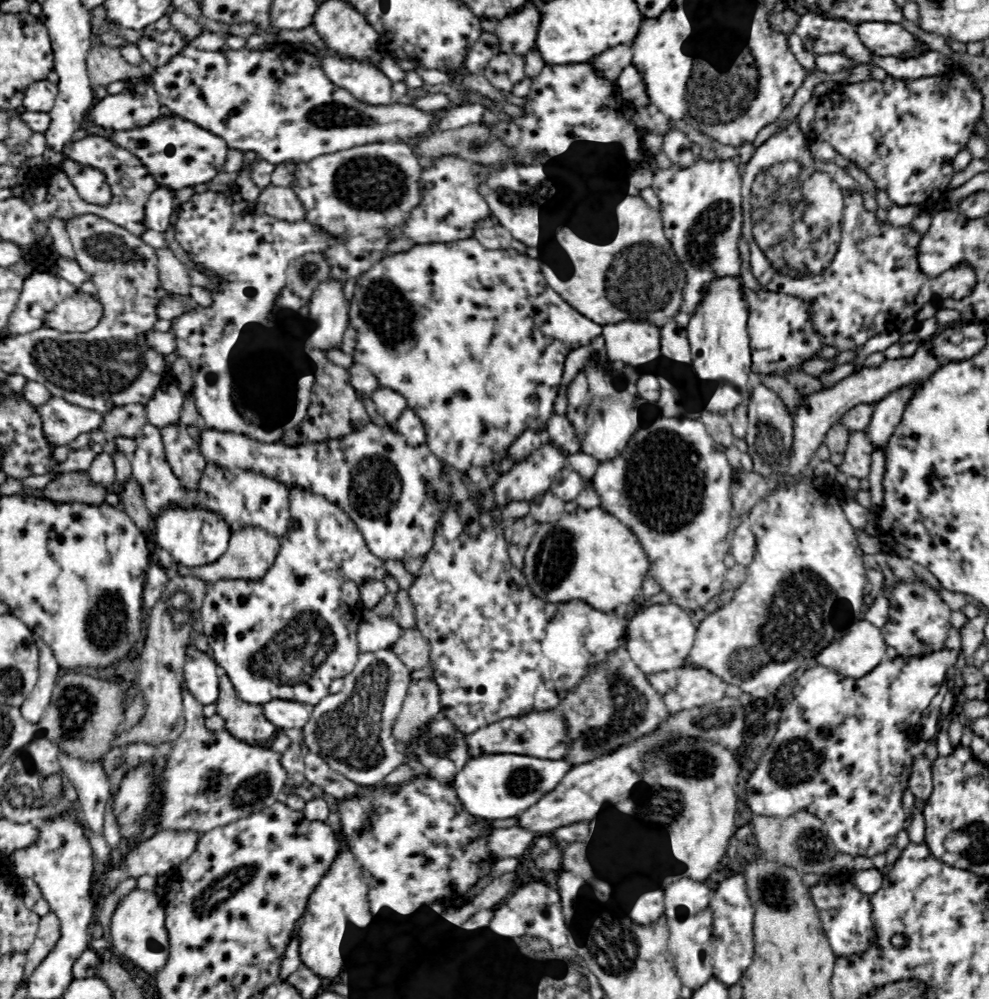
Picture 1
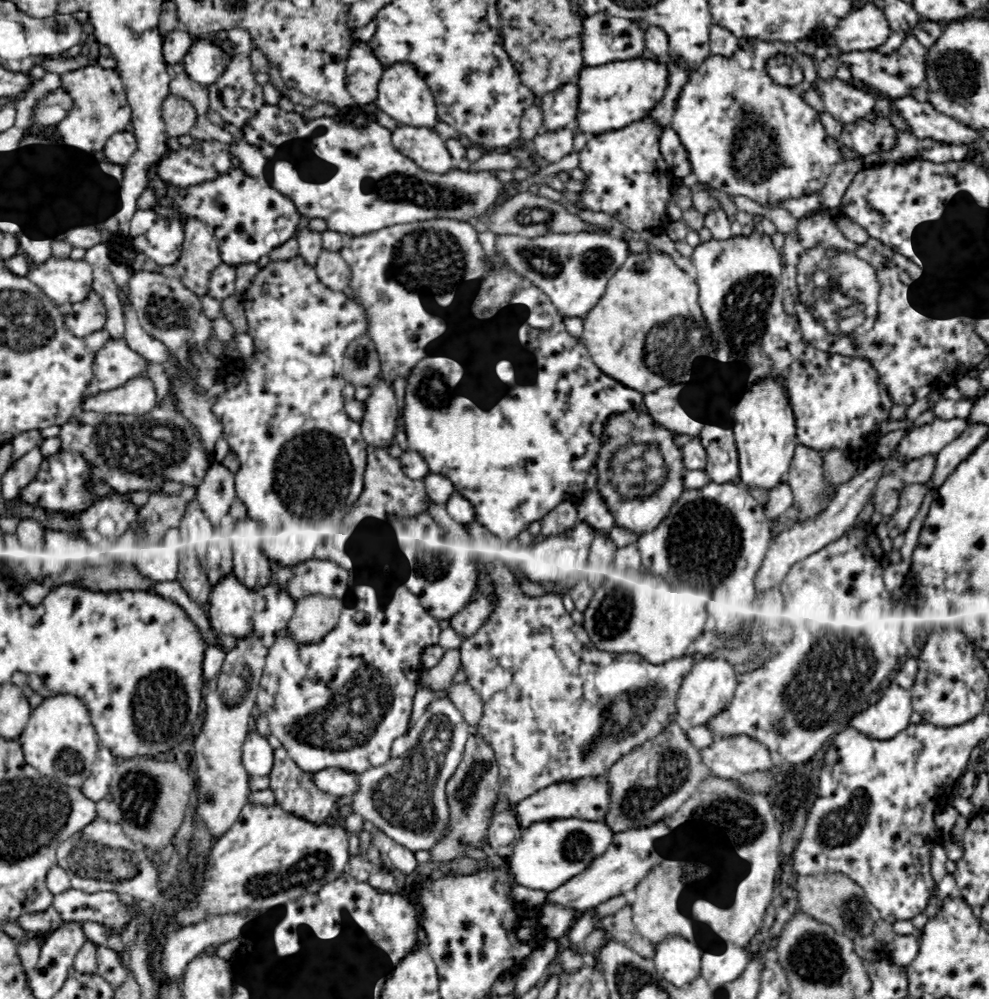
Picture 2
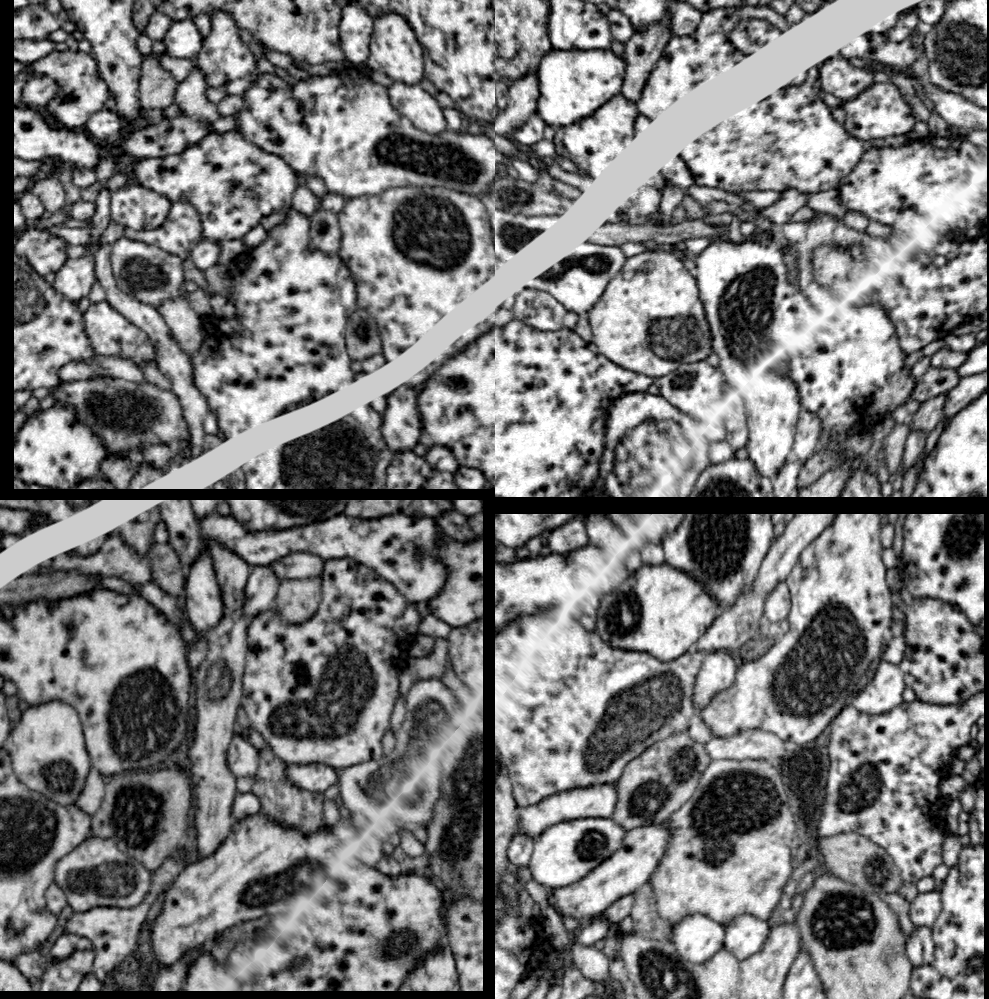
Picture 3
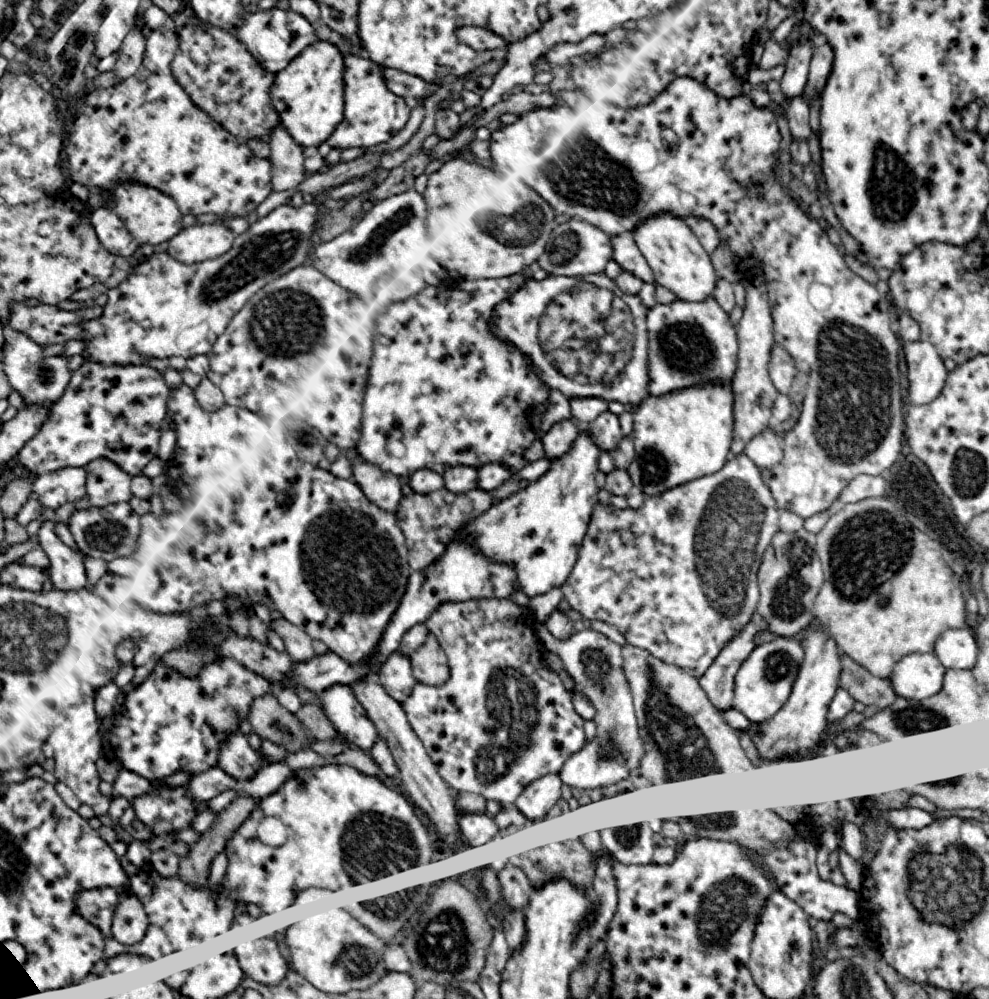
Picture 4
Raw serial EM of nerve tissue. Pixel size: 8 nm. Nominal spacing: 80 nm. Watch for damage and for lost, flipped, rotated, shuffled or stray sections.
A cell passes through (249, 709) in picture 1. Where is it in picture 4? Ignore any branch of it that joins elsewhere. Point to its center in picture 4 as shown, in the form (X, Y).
(563, 854)

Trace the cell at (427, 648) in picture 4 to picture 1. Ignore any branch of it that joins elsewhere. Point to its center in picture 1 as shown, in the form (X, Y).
(250, 555)

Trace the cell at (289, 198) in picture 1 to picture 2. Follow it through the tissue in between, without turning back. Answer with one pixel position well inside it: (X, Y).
(333, 271)

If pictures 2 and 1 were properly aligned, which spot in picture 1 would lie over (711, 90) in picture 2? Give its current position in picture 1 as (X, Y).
(677, 22)

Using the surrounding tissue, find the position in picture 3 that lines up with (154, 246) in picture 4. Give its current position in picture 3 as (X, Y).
(380, 71)

